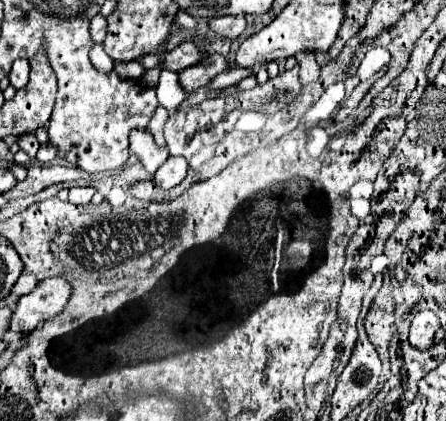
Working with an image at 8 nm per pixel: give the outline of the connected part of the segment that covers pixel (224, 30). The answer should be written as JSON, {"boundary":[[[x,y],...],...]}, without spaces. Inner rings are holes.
{"boundary":[[[217,17],[211,19],[209,25],[215,31],[215,35],[237,39],[245,29],[245,17]]]}

